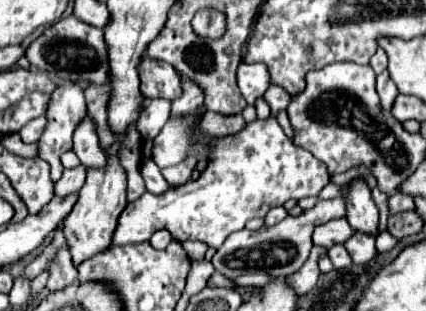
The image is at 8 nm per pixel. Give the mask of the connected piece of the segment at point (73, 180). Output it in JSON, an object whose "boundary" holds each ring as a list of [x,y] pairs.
{"boundary":[[[78,166],[72,170],[64,170],[62,178],[56,182],[56,196],[66,196],[66,194],[74,194],[82,188],[82,182],[86,178],[86,166]]]}

